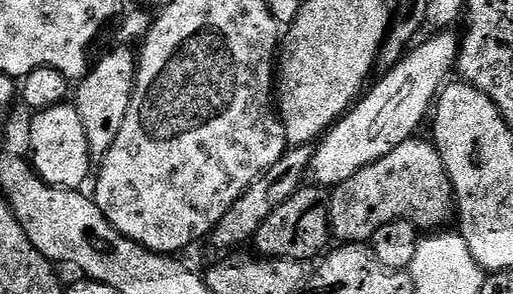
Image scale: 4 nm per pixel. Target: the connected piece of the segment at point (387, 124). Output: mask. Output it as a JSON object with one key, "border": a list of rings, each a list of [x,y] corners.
{"border":[[[452,30],[442,31],[430,34],[426,43],[418,42],[329,129],[313,154],[311,175],[317,178],[314,180],[320,186],[326,189],[338,187],[343,181],[355,177],[359,169],[379,161],[379,157],[387,157],[391,149],[403,145],[403,141],[414,138],[420,132],[417,130],[421,122],[430,118],[439,92],[457,66],[459,39],[453,35]]]}

